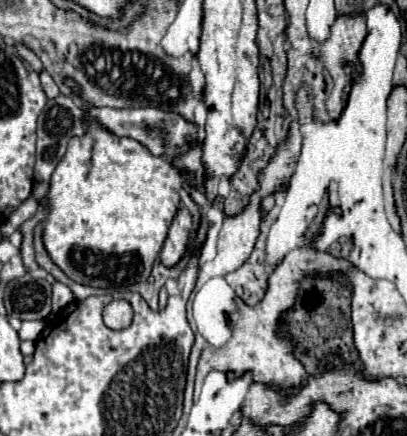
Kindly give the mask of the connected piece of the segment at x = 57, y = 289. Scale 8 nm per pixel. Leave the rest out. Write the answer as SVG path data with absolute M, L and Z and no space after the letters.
M61 282L52 285L52 312L57 314L62 308L74 301L72 291Z

